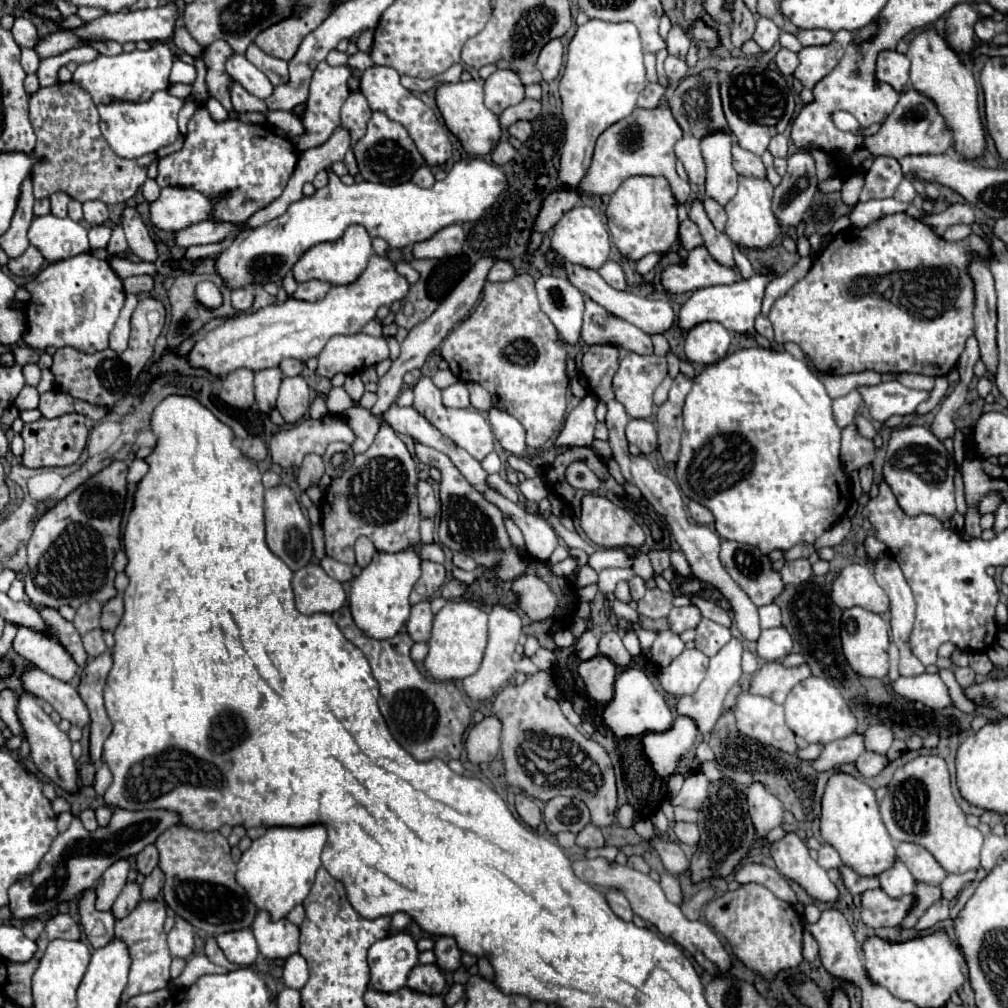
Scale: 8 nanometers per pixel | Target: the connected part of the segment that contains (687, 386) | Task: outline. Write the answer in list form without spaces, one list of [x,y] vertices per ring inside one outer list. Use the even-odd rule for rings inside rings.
[[[682,373],[674,379],[670,389],[670,397],[664,405],[660,405],[656,423],[658,423],[658,451],[662,453],[664,461],[676,463],[680,453],[680,435],[682,435],[682,407],[684,399],[692,389],[692,379],[684,377]]]

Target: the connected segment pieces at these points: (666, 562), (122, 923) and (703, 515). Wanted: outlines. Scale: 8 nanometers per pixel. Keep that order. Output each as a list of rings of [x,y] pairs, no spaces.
[[[652,549],[650,553],[648,553],[648,557],[650,557],[650,561],[652,561],[652,567],[654,567],[654,571],[656,573],[662,573],[664,569],[668,569],[670,567],[670,557],[668,557],[668,549]]]
[[[140,901],[138,907],[128,917],[116,921],[116,937],[128,945],[128,953],[132,959],[128,971],[128,985],[122,993],[122,1003],[126,1003],[134,995],[168,987],[172,961],[168,961],[170,951],[166,945],[164,921],[166,921],[166,907],[158,901]]]
[[[690,501],[690,503],[688,503],[688,509],[690,509],[690,517],[692,517],[696,523],[702,523],[702,525],[712,525],[712,523],[714,523],[712,513],[710,513],[704,505],[700,505],[700,503],[696,503],[696,501]]]

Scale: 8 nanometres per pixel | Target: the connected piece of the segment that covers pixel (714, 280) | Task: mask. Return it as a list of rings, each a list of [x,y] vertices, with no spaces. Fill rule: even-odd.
[[[704,245],[692,249],[686,261],[669,265],[662,271],[662,287],[670,295],[682,295],[720,283],[736,283],[736,279],[736,271],[720,265]]]

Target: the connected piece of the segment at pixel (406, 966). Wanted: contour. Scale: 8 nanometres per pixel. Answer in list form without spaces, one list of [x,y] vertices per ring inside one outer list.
[[[396,933],[376,941],[368,949],[370,987],[382,993],[394,993],[402,989],[416,963],[418,949],[410,935]]]

